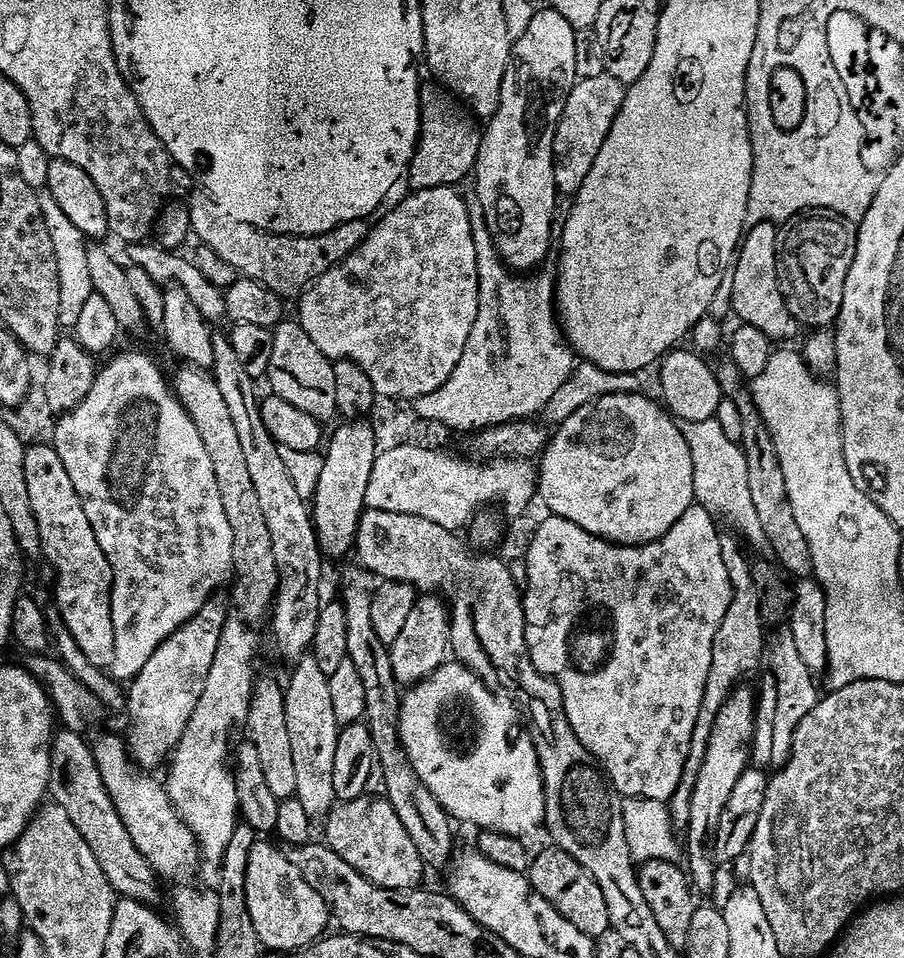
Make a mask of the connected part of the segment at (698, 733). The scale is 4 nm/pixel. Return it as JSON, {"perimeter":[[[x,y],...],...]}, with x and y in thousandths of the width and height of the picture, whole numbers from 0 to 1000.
{"perimeter":[[[798,554],[796,565],[799,566],[799,587],[803,587],[803,595],[808,599],[810,609],[810,627],[808,637],[803,637],[803,645],[799,645],[799,653],[794,653],[794,662],[790,666],[790,691],[785,691],[785,708],[781,712],[777,741],[772,741],[772,754],[768,758],[768,770],[763,775],[763,787],[757,801],[754,816],[741,836],[743,863],[749,866],[760,865],[763,858],[763,833],[768,829],[768,816],[772,812],[772,804],[781,791],[781,779],[785,775],[785,766],[790,762],[794,741],[799,741],[799,737],[805,732],[805,727],[822,711],[819,710],[822,706],[827,706],[831,701],[843,697],[843,690],[847,685],[847,663],[845,664],[847,651],[841,641],[843,623],[832,603],[830,585],[823,581],[824,573],[809,554]]]}

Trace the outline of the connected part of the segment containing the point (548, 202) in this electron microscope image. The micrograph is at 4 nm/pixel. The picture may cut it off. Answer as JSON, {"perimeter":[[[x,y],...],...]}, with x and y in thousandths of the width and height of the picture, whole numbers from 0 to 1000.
{"perimeter":[[[610,6],[595,10],[591,15],[591,21],[586,23],[586,27],[582,30],[582,35],[577,35],[577,40],[569,43],[566,48],[566,59],[562,66],[560,77],[555,81],[555,98],[553,99],[553,110],[551,115],[539,126],[538,133],[533,138],[531,148],[531,160],[529,161],[529,169],[524,181],[524,189],[527,188],[527,196],[524,204],[533,211],[533,219],[538,228],[538,236],[544,245],[546,257],[551,261],[551,265],[558,270],[558,275],[563,280],[575,286],[584,286],[593,280],[606,267],[606,262],[613,259],[613,242],[611,246],[611,233],[615,230],[615,209],[617,210],[617,201],[615,199],[615,191],[613,190],[613,165],[611,164],[611,153],[613,152],[613,140],[615,139],[615,128],[622,123],[622,115],[626,111],[626,102],[631,98],[631,94],[637,88],[639,82],[637,78],[637,70],[639,69],[639,48],[637,47],[638,30]]]}

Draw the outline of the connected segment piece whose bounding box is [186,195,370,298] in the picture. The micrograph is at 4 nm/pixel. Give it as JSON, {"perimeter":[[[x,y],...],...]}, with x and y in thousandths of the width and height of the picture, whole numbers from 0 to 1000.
{"perimeter":[[[209,204],[206,212],[216,249],[218,246],[246,275],[265,284],[261,286],[269,291],[284,292],[312,311],[335,309],[348,292],[356,290],[356,286],[392,265],[392,261],[405,253],[409,241],[407,230],[393,230],[351,246],[304,246],[302,242],[269,234],[259,228],[248,230],[250,225],[239,225],[239,217],[235,217],[226,205]]]}

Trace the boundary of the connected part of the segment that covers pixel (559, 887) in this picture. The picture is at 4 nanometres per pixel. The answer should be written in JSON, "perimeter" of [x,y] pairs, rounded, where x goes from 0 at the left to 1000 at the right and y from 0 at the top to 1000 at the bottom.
{"perimeter":[[[614,883],[605,884],[588,894],[588,902],[583,908],[588,928],[600,933],[600,937],[604,937],[604,942],[608,942],[608,946],[631,962],[631,967],[644,971],[644,975],[656,979],[674,976],[677,967],[675,950],[670,950],[670,937],[666,937],[662,921],[657,921],[655,913],[638,898],[631,896],[631,891]]]}

